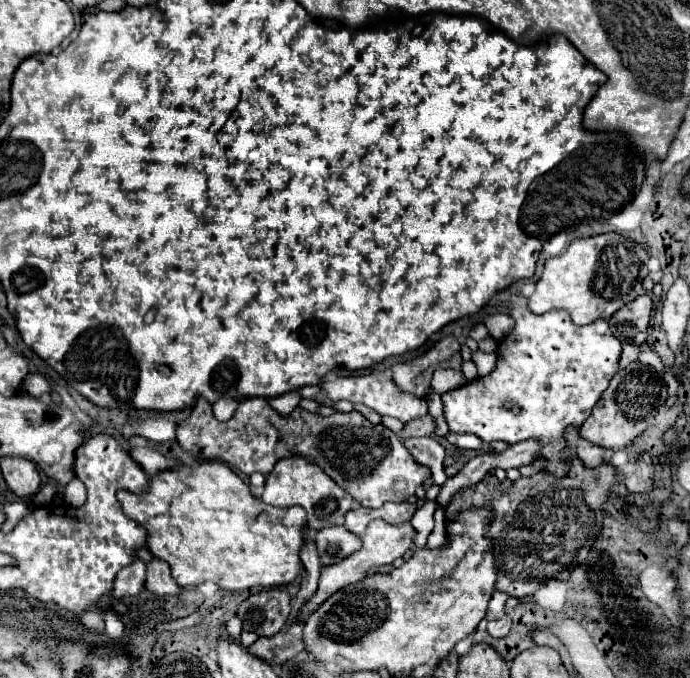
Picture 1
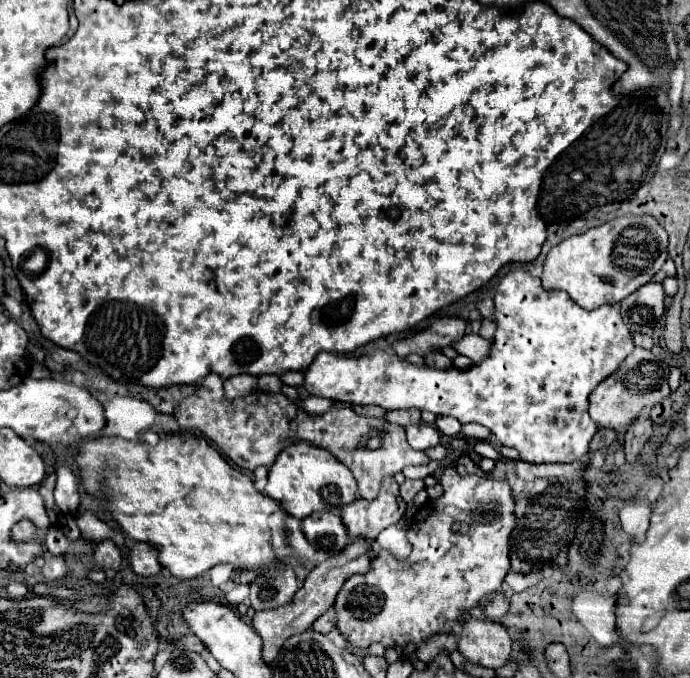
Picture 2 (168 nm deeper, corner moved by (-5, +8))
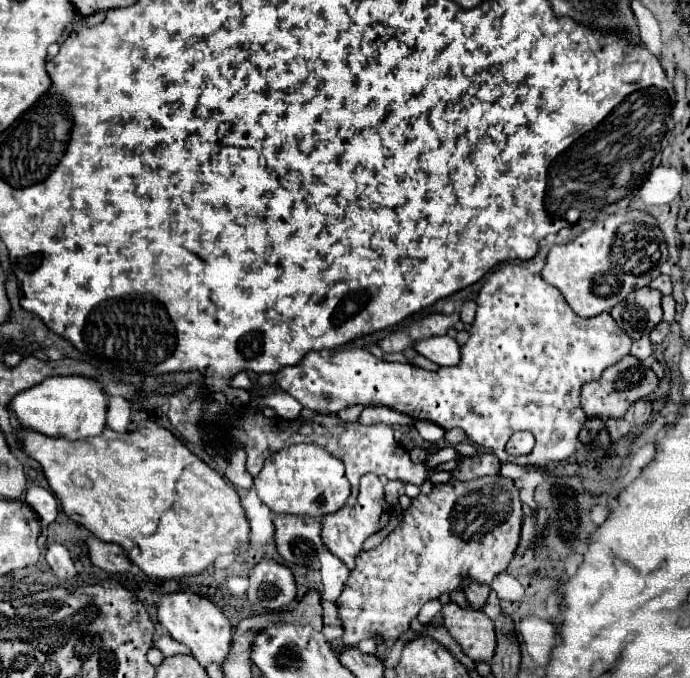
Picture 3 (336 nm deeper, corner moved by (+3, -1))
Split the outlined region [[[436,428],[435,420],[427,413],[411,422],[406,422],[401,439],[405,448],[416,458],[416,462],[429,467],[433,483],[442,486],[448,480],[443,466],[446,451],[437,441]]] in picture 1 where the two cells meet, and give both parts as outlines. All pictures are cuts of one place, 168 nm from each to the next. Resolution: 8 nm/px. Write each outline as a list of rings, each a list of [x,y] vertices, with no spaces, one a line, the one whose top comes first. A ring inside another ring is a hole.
[[[427,413],[420,418],[406,422],[403,427],[401,439],[407,439],[411,437],[436,437],[435,430],[437,424],[435,420]]]
[[[411,437],[402,439],[402,442],[405,448],[416,458],[418,464],[429,467],[434,484],[438,486],[445,484],[445,481],[448,480],[443,466],[446,451],[436,437]]]

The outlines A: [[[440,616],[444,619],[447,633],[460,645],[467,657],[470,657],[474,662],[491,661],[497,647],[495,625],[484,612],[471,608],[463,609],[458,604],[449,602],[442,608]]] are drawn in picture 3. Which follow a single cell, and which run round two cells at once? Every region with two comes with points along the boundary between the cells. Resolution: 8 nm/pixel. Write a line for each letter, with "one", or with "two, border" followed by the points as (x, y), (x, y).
A: one

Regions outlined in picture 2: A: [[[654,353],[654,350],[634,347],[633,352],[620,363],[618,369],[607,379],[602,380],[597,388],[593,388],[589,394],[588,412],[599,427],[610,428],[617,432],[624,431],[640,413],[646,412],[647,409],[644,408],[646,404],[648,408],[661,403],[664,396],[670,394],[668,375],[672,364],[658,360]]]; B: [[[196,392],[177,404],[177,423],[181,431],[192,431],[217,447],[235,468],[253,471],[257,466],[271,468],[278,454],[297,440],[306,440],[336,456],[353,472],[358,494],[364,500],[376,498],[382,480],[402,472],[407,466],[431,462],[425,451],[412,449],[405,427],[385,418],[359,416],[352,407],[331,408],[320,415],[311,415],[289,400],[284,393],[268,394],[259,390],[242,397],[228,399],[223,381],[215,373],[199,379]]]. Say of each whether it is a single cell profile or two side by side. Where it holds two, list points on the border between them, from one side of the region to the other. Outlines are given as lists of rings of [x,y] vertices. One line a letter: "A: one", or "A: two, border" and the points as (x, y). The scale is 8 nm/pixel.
A: one
B: one

